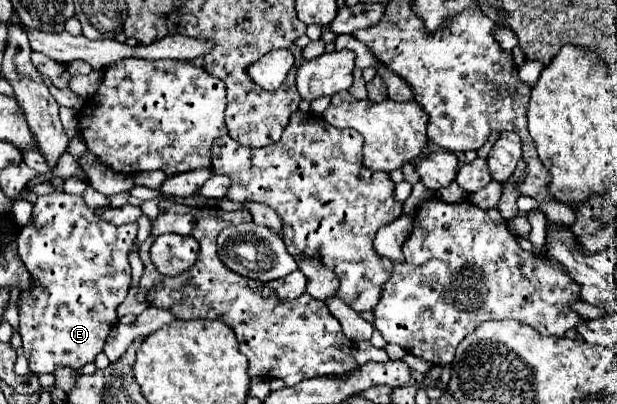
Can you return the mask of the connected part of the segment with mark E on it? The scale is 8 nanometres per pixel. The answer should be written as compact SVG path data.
M53 192L37 198L31 222L17 236L19 257L37 282L31 298L25 304L19 302L23 350L33 374L63 366L79 370L103 352L105 338L117 320L117 306L131 288L129 252L135 242L137 224L117 226L97 218L81 196Z

